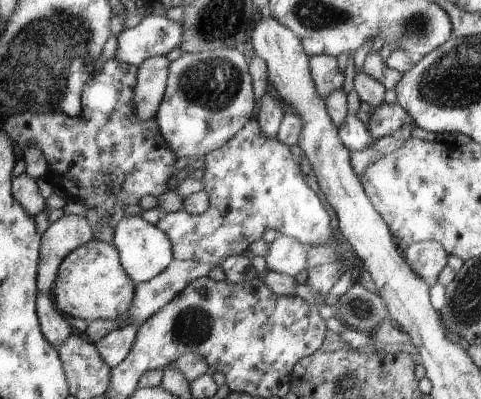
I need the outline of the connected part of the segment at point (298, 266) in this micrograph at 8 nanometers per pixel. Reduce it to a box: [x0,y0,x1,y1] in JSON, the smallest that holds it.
[264,234,310,277]

